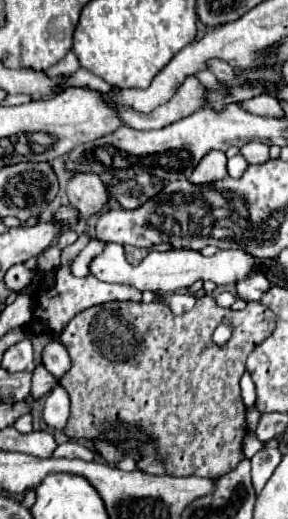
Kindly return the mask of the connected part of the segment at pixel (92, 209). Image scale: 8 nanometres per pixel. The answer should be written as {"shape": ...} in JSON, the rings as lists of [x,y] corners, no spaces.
{"shape":[[[74,175],[68,183],[68,199],[82,217],[90,219],[108,205],[108,191],[98,175]]]}

